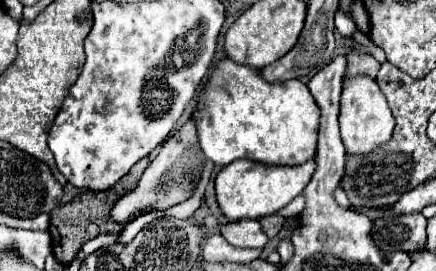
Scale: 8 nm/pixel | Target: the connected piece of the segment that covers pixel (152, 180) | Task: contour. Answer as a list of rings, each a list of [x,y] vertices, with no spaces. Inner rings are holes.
[[[189,117],[179,127],[179,131],[161,145],[157,157],[151,161],[151,165],[141,175],[137,187],[127,191],[125,195],[121,195],[115,201],[109,217],[113,217],[113,221],[117,225],[125,225],[139,211],[143,211],[143,215],[145,215],[145,213],[153,213],[153,211],[165,211],[173,205],[183,203],[185,199],[189,199],[193,195],[193,191],[197,189],[197,183],[201,179],[199,173],[193,173],[193,167],[205,167],[205,155],[201,153],[199,139],[197,139],[197,121],[193,117]]]

